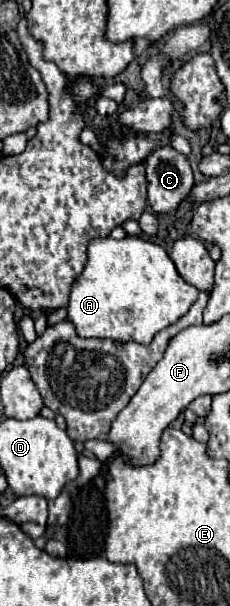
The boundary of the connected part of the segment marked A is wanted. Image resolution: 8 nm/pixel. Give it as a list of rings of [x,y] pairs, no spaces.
[[[97,237],[89,241],[83,273],[71,285],[67,321],[75,325],[79,337],[149,345],[159,331],[189,311],[197,295],[199,291],[181,279],[161,245],[139,237],[125,237],[121,241]]]

